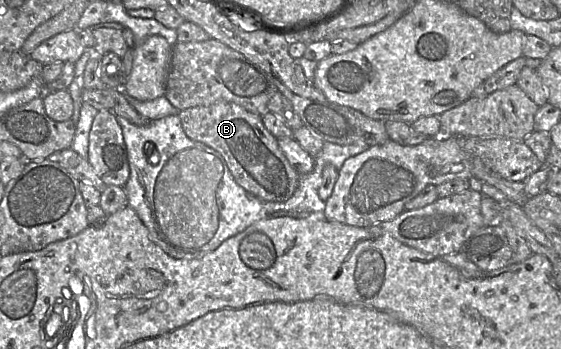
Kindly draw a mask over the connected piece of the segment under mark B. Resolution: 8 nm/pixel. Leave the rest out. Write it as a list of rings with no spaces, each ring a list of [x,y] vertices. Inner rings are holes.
[[[226,101],[180,110],[178,115],[186,135],[218,151],[235,181],[248,193],[267,202],[283,202],[292,197],[300,176],[279,148],[277,139],[264,126],[261,116]]]

